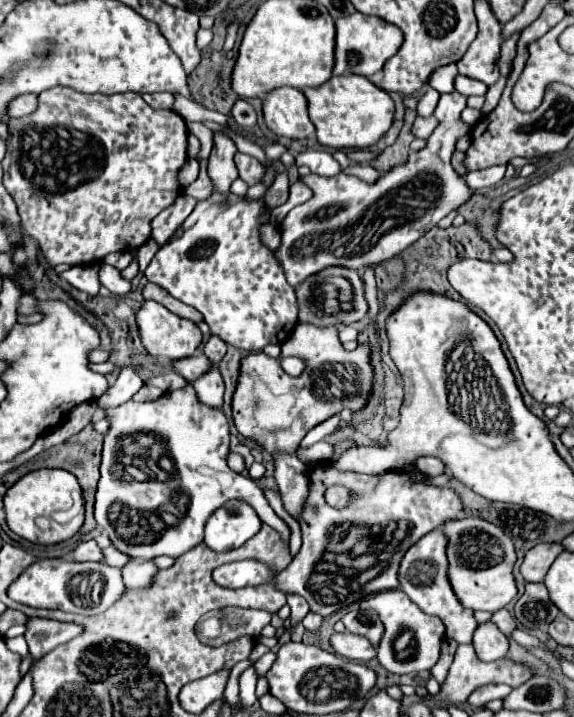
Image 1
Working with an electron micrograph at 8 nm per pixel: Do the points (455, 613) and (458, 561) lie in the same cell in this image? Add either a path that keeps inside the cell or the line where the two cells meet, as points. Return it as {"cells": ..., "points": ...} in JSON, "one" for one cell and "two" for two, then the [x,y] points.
{"cells":"two","points":[[440,527],[443,534],[446,534],[447,537],[448,581],[457,600],[465,608],[474,611]]}

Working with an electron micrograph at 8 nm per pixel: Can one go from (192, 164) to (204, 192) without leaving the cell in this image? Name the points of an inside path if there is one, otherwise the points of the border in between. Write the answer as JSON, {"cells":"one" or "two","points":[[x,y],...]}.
{"cells":"two","points":[[184,189],[188,187],[190,184],[192,184],[195,180],[197,180],[199,176],[200,163],[198,160]]}

